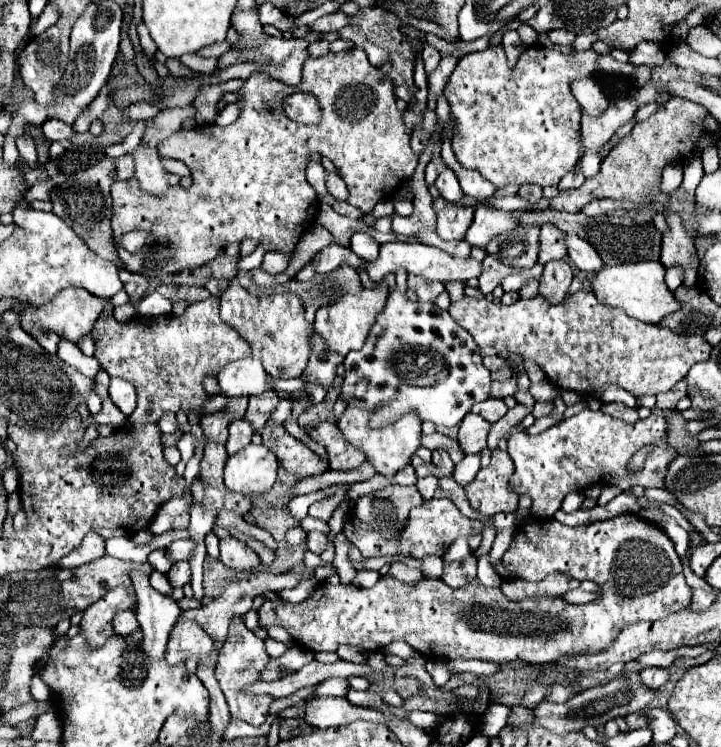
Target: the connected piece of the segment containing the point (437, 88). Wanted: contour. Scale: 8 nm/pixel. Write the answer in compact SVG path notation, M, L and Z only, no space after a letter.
M454 55L442 57L440 65L428 75L428 85L430 85L430 91L432 91L432 93L436 93L436 95L442 93L442 89L446 87L448 79L450 79L450 75L452 75L452 71L454 71L454 67L458 65L458 61L460 61L460 59L454 57Z

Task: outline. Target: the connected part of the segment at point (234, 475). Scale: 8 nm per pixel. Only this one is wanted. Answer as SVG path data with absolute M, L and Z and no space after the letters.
M250 443L242 451L228 455L224 465L224 483L244 495L266 493L278 473L278 459L266 445Z

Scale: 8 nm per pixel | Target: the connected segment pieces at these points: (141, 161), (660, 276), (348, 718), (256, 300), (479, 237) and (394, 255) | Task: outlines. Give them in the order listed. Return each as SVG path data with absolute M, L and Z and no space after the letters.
M138 143L130 155L134 157L134 179L138 181L140 189L154 197L162 197L168 191L170 183L168 169L164 167L158 151L144 143Z
M640 261L632 265L604 265L600 271L596 271L592 279L592 291L600 303L620 307L630 317L644 321L644 323L658 323L662 317L674 313L680 309L680 303L674 299L672 291L668 291L664 283L664 267L660 267L660 261Z
M313 697L305 715L304 720L308 725L320 729L348 725L359 719L388 724L388 719L379 711L356 707L340 697Z
M236 277L228 281L226 291L220 295L220 319L234 327L238 335L250 343L252 357L260 359L264 369L276 379L300 377L312 353L312 331L304 317L304 303L296 293L252 295Z
M480 205L474 211L474 221L466 233L466 241L472 247L484 249L484 245L488 245L492 237L496 237L498 233L508 233L516 225L520 225L518 215L510 211L500 211L500 209Z
M394 241L394 243L384 243L380 247L380 255L376 261L366 261L362 267L358 267L358 271L366 271L368 277L374 281L374 283L380 283L388 273L396 273L396 269L404 267L408 273L414 273L414 275L420 275L428 281L468 281L472 277L480 277L482 273L482 263L476 261L476 259L458 259L458 257L452 257L436 247L428 247L428 245L420 245L420 243L400 243L400 241Z

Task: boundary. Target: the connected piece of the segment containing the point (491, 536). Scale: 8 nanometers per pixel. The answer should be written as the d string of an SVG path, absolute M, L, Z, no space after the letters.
M487 524L483 533L484 533L482 534L483 540L480 547L476 551L473 552L473 554L476 557L489 553L496 537L496 530L492 524Z

